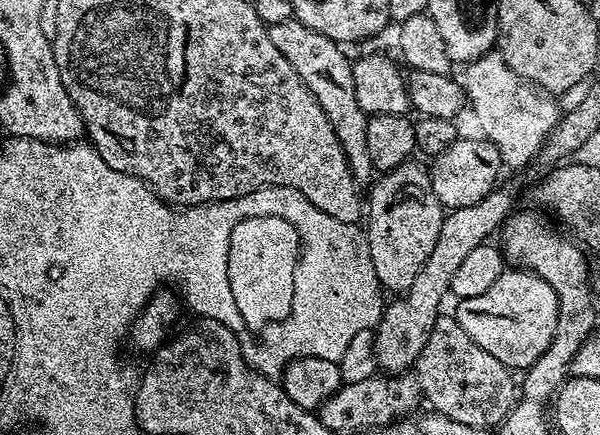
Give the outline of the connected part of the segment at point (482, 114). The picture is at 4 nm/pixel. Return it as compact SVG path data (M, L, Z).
M491 53L479 59L473 59L471 63L465 64L464 71L466 76L461 76L460 83L464 88L465 96L468 99L470 97L470 107L474 110L479 125L482 126L481 134L489 139L492 145L496 145L502 162L507 168L525 169L531 166L537 160L542 146L546 144L546 138L559 121L559 100L549 91L540 89L535 83L529 83L524 77L512 73L512 69L508 69L501 53Z

